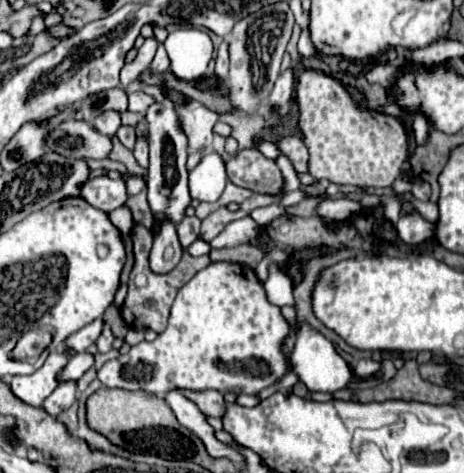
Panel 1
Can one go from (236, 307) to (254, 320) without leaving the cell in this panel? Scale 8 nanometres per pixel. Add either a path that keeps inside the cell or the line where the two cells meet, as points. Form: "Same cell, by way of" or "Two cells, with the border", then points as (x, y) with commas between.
Same cell, by way of (260, 305), (257, 320)

